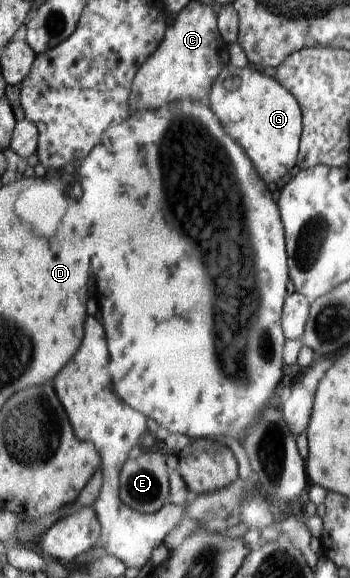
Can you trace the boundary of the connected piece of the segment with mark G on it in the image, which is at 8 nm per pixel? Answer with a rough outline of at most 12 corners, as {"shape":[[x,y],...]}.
{"shape":[[231,63],[210,100],[261,177],[297,164],[303,114],[259,68]]}

